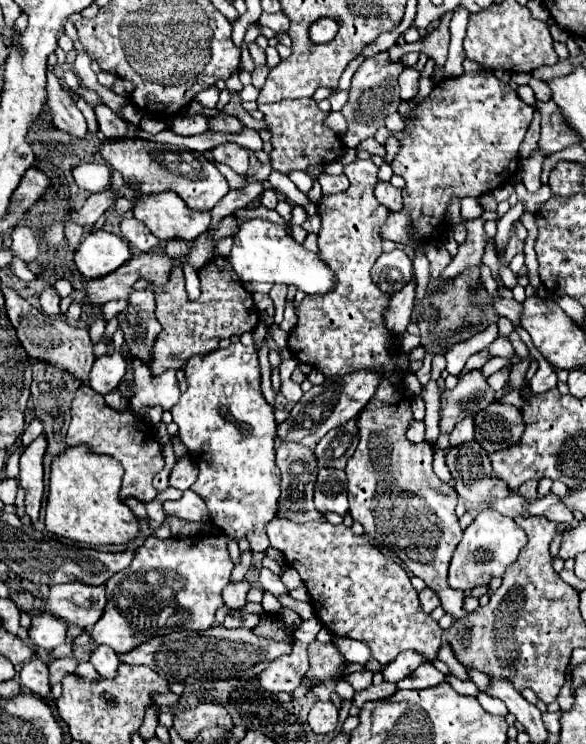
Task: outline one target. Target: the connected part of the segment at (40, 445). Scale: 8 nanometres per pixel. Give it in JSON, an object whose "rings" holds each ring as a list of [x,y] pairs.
{"rings":[[[39,436],[21,456],[19,480],[25,488],[25,516],[35,522],[41,510],[43,498],[43,454],[45,454],[45,436]]]}

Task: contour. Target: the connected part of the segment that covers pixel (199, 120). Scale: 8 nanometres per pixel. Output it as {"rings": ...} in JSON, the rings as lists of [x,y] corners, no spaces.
{"rings":[[[195,114],[195,116],[185,116],[185,118],[173,118],[171,122],[171,130],[183,136],[191,136],[191,134],[203,134],[209,132],[209,124],[211,124],[213,116],[203,116],[203,114]]]}

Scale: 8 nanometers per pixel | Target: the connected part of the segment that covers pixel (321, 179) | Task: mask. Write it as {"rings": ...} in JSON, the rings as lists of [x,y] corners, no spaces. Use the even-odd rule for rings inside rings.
{"rings":[[[321,172],[317,176],[317,182],[321,184],[321,190],[323,196],[331,196],[331,194],[337,194],[337,192],[343,192],[349,188],[349,180],[345,174],[341,176],[331,176],[331,174],[325,174]]]}

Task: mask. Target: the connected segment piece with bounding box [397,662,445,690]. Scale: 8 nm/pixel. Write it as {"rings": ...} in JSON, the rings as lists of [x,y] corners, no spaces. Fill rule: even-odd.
{"rings":[[[431,662],[421,664],[411,676],[403,678],[397,682],[397,688],[411,688],[411,690],[423,690],[423,688],[431,688],[435,684],[445,682],[445,674],[439,672]]]}

